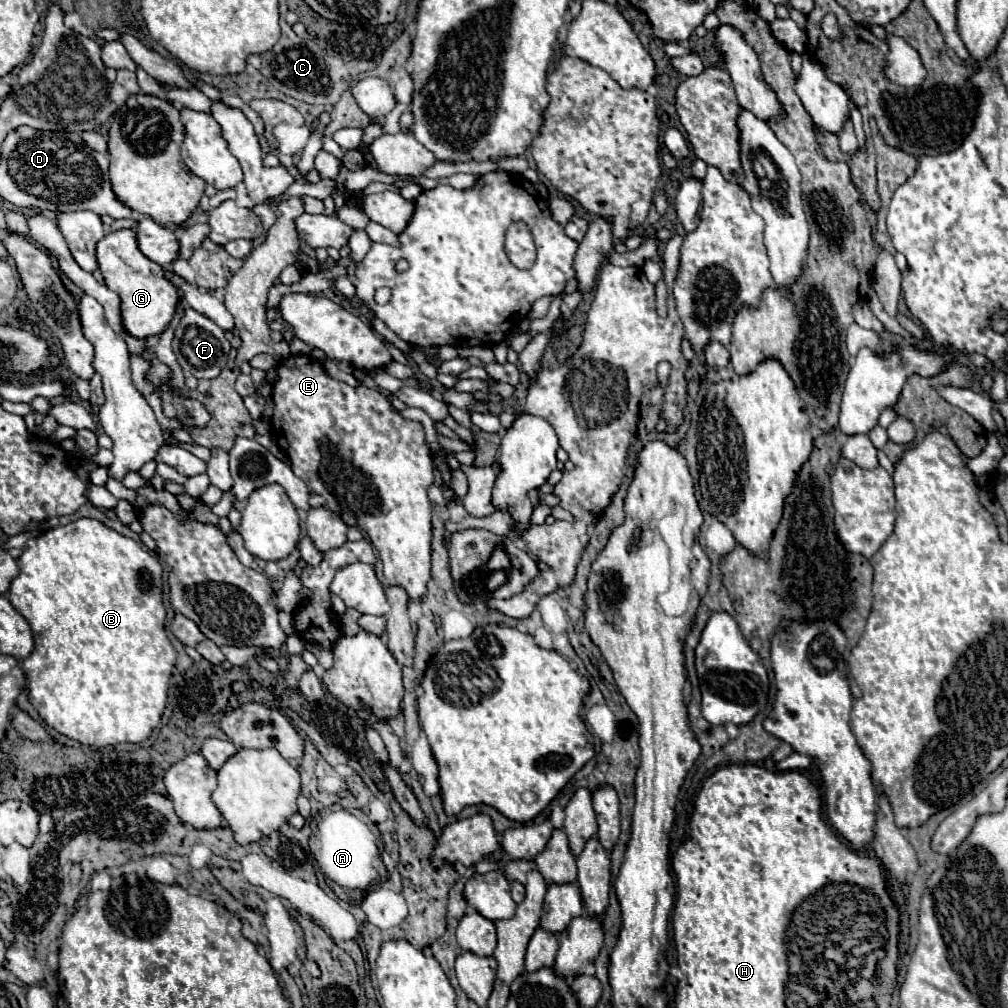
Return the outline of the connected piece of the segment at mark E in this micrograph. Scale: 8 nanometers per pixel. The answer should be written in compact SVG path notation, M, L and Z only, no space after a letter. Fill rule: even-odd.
M289 356L287 360L283 360L277 366L277 372L279 374L277 374L277 380L273 384L275 414L271 418L271 424L273 424L273 434L275 434L281 450L287 452L287 456L289 456L289 460L293 464L293 472L307 484L309 492L315 492L315 494L323 496L329 510L339 514L343 518L343 522L347 522L347 526L359 528L365 534L365 538L373 544L373 548L377 550L377 560L381 564L381 574L377 574L381 584L401 586L411 600L423 598L425 592L427 592L427 582L431 578L431 538L433 538L433 532L431 532L431 502L427 498L427 488L433 484L433 456L431 456L429 444L425 440L423 426L419 422L415 422L415 420L407 420L407 418L399 416L391 408L387 398L383 394L379 394L377 390L371 390L371 388L365 388L365 386L353 388L353 386L349 386L345 382L339 382L339 380L331 378L325 372L323 364L319 366L315 362L315 358L311 358L311 356Z

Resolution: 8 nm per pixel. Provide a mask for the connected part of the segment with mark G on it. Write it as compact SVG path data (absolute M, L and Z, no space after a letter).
M115 230L105 234L97 244L97 262L105 276L107 288L117 292L121 298L123 326L131 336L149 338L169 326L179 304L179 292L175 284L165 278L163 266L155 264L139 250L135 230Z

